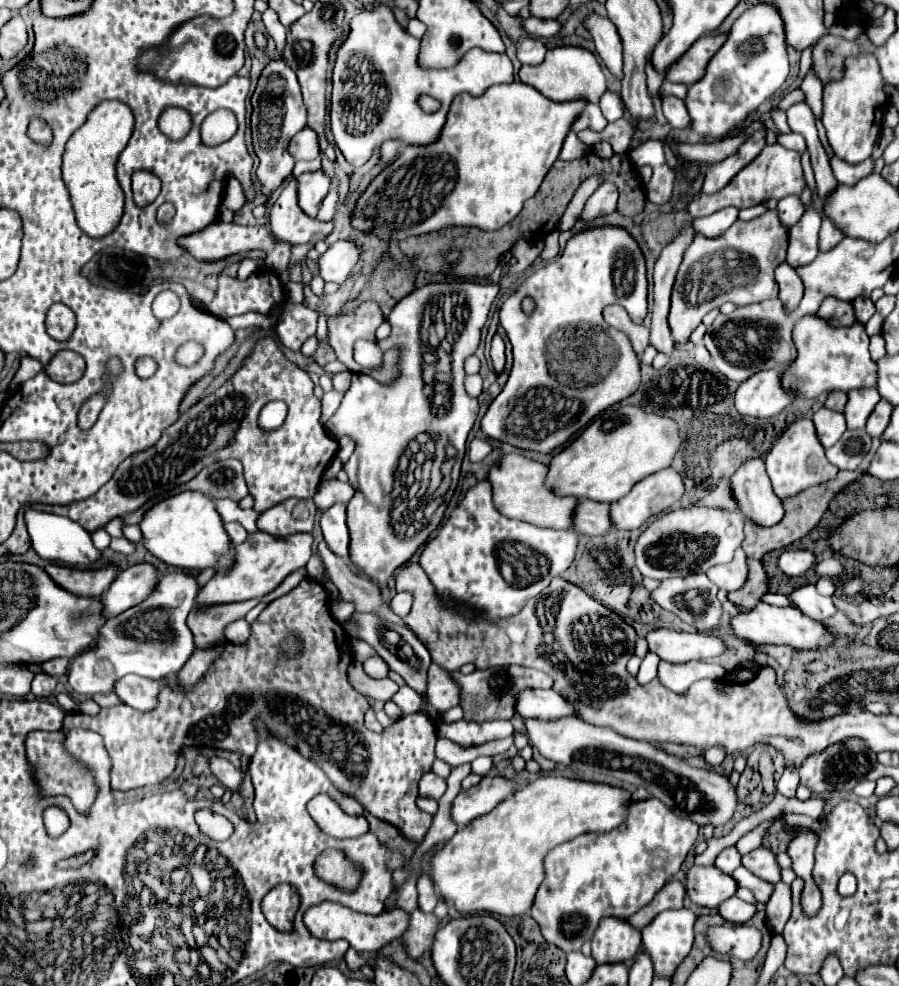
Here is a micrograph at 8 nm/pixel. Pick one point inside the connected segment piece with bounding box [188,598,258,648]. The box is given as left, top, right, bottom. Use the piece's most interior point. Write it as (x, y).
(208, 626)

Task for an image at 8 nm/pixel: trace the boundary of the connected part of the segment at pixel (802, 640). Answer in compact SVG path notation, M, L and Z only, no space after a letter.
M760 602L750 612L738 614L736 618L732 618L732 628L734 628L736 636L740 636L744 640L750 640L754 644L786 644L786 646L792 646L796 650L824 652L830 646L834 646L836 640L838 640L834 630L830 630L820 620L814 620L814 618L798 612L798 608L794 608L794 606L778 608L778 606L770 606L770 604L764 604L764 602Z

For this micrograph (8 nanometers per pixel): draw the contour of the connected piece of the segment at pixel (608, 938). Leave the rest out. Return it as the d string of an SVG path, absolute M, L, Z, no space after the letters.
M606 918L592 938L592 958L598 964L632 960L642 944L642 934L628 920Z

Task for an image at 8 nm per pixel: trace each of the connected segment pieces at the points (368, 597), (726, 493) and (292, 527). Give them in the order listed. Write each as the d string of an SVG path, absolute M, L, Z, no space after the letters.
M324 542L318 544L318 552L320 552L320 556L324 560L324 566L326 566L326 572L328 572L330 580L332 580L332 584L338 588L342 600L354 602L356 604L356 612L376 612L376 614L380 614L386 620L402 624L400 616L396 616L390 610L390 606L382 600L380 590L378 590L378 586L374 582L356 576L344 564L342 558L338 558L338 556L334 556L330 552L330 548Z
M728 480L718 482L718 486L716 486L704 500L700 500L698 504L718 506L718 508L726 508L726 510L736 510L734 498L732 498L732 494L730 494L730 484L728 484Z
M290 498L262 512L258 518L258 528L262 532L284 538L296 532L312 532L314 518L316 518L316 508L312 500L302 502L298 498Z

